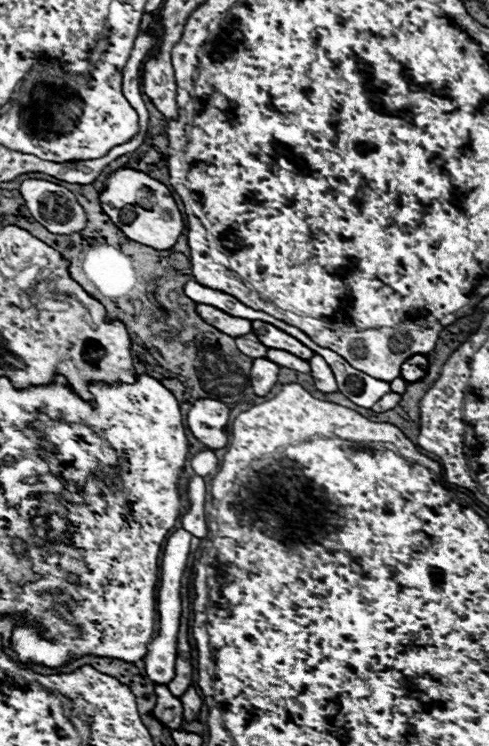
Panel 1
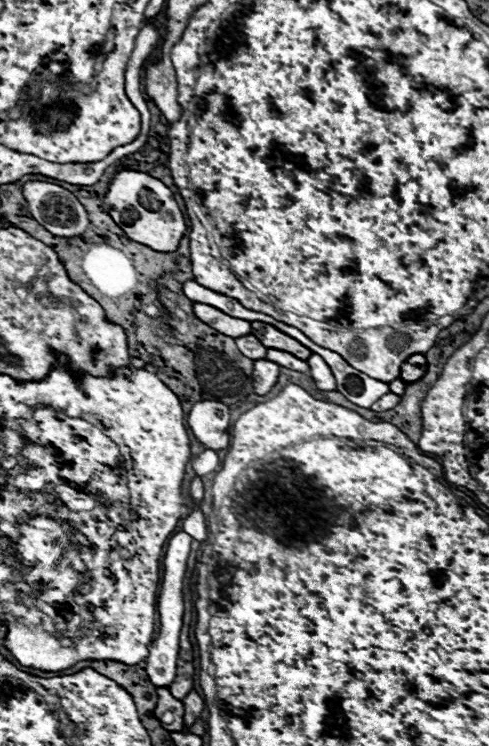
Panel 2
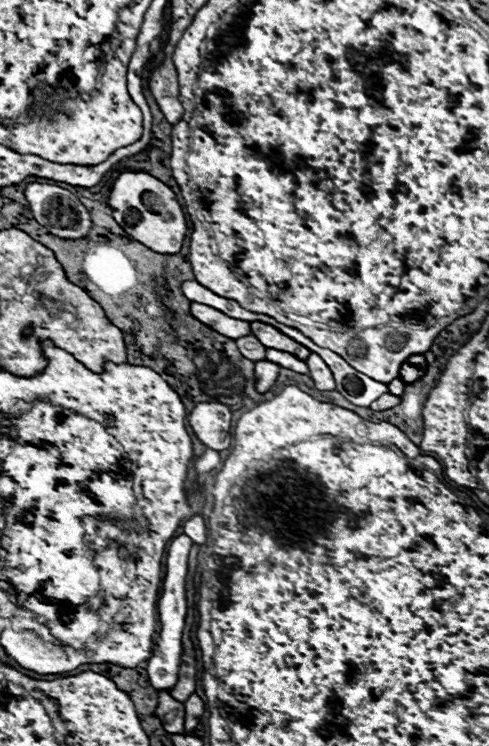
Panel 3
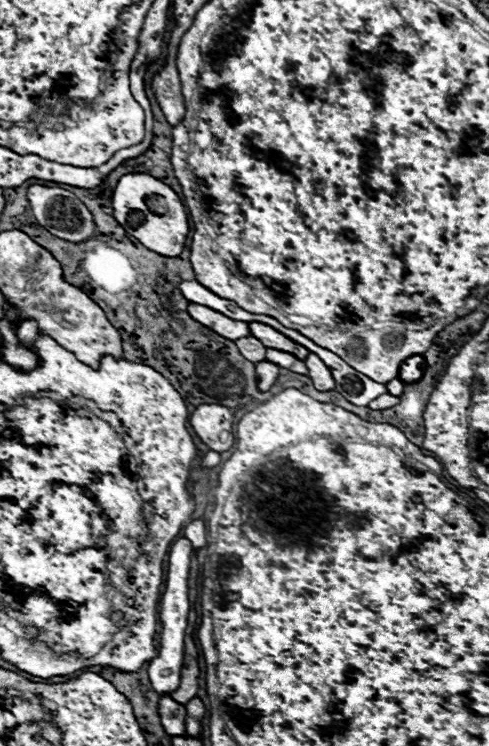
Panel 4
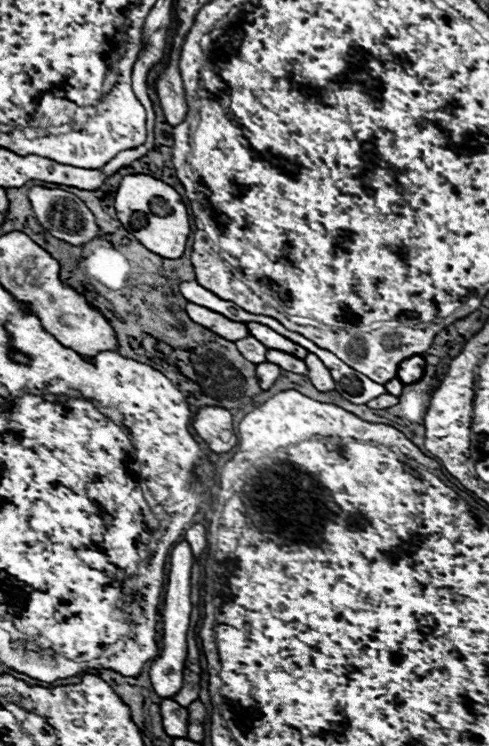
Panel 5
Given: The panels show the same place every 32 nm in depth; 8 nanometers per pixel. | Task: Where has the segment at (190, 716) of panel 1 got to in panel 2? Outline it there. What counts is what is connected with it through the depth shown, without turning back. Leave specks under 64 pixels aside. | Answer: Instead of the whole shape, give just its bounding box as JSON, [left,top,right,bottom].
[182,690,204,726]

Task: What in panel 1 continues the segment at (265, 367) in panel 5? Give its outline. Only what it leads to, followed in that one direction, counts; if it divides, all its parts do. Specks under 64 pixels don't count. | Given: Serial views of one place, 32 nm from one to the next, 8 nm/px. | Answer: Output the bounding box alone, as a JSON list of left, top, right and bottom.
[250,358,280,396]

